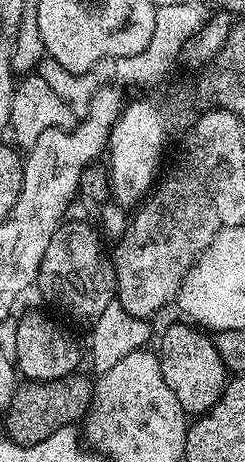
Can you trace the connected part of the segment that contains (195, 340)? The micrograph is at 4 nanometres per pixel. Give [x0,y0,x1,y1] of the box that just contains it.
[159,320,227,416]

